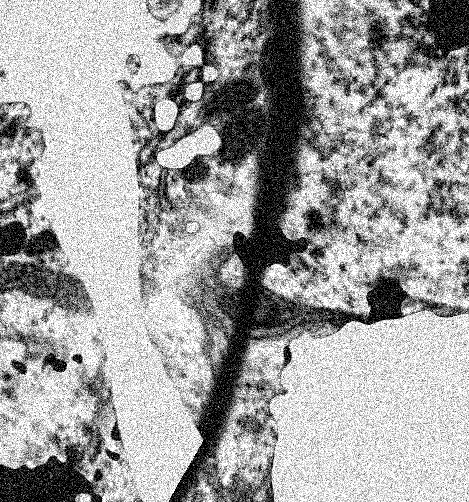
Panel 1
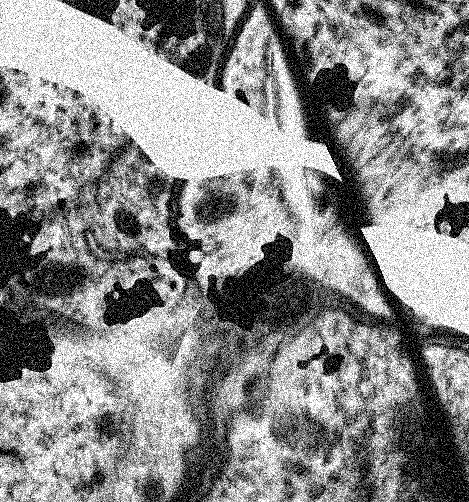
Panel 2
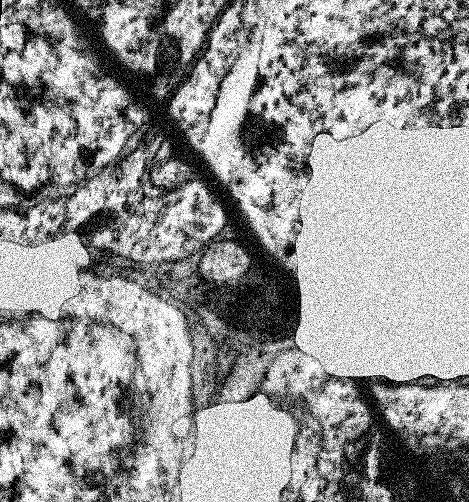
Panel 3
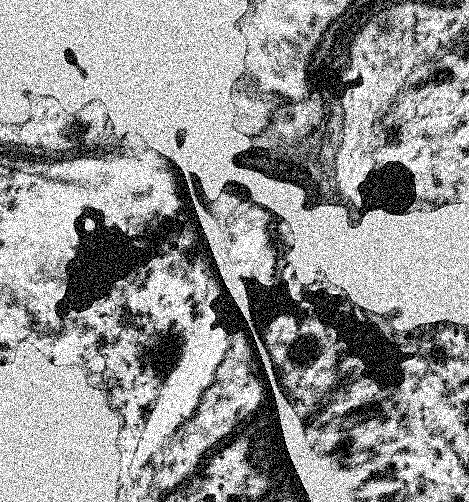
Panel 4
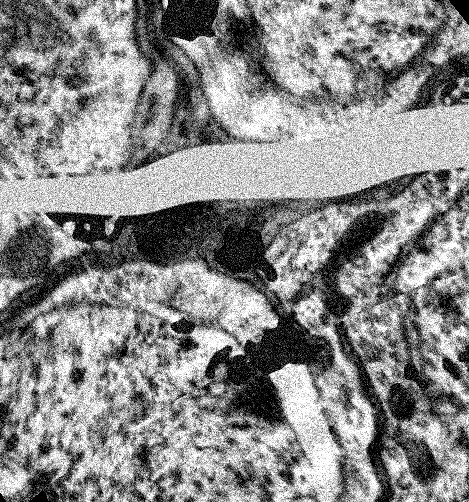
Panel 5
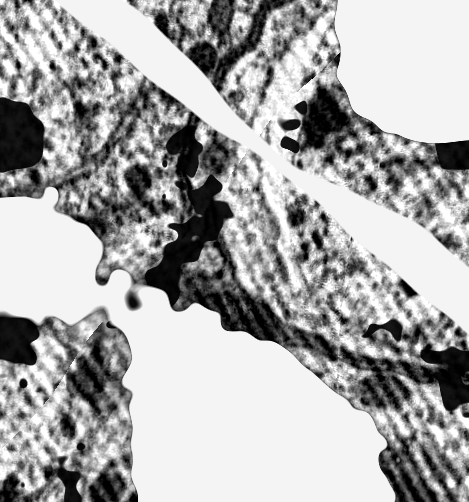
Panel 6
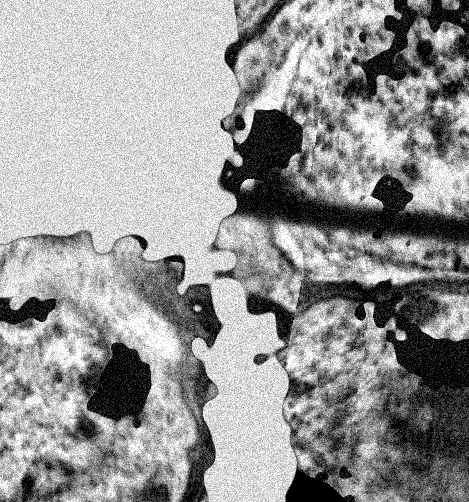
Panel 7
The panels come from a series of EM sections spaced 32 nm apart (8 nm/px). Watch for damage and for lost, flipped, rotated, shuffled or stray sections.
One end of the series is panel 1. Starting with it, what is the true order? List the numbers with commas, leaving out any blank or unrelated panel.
1, 3, 4, 2, 7, 6, 5

